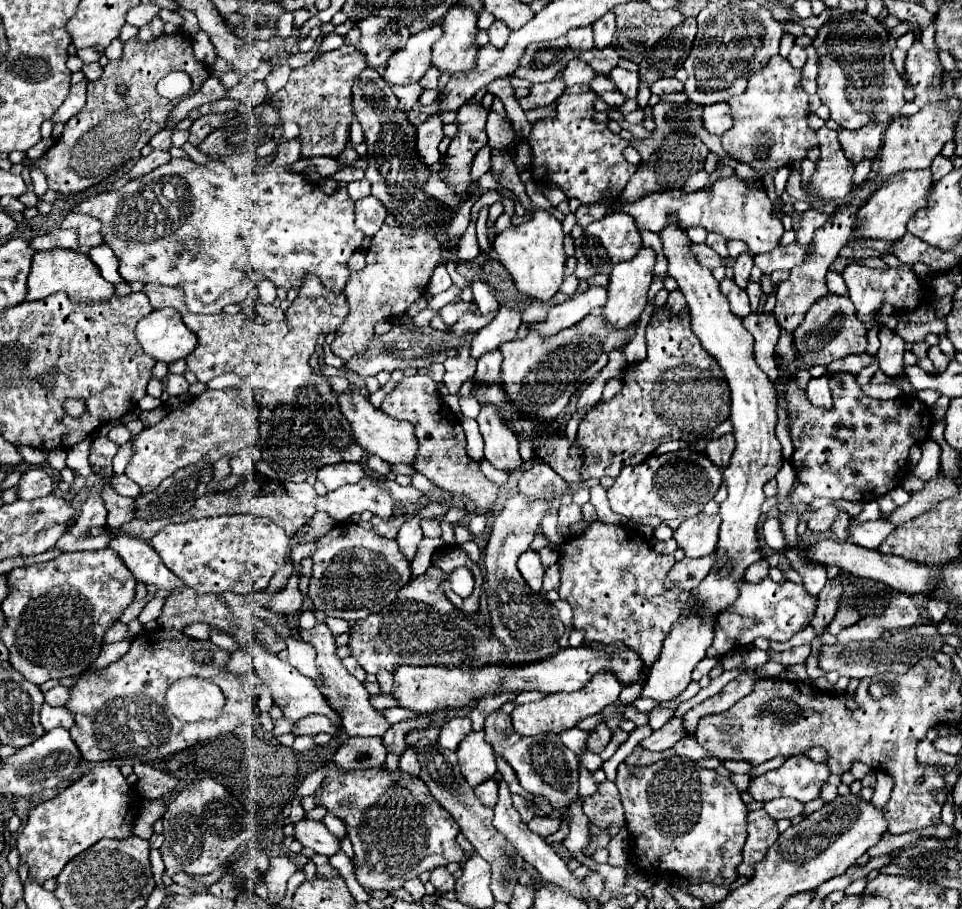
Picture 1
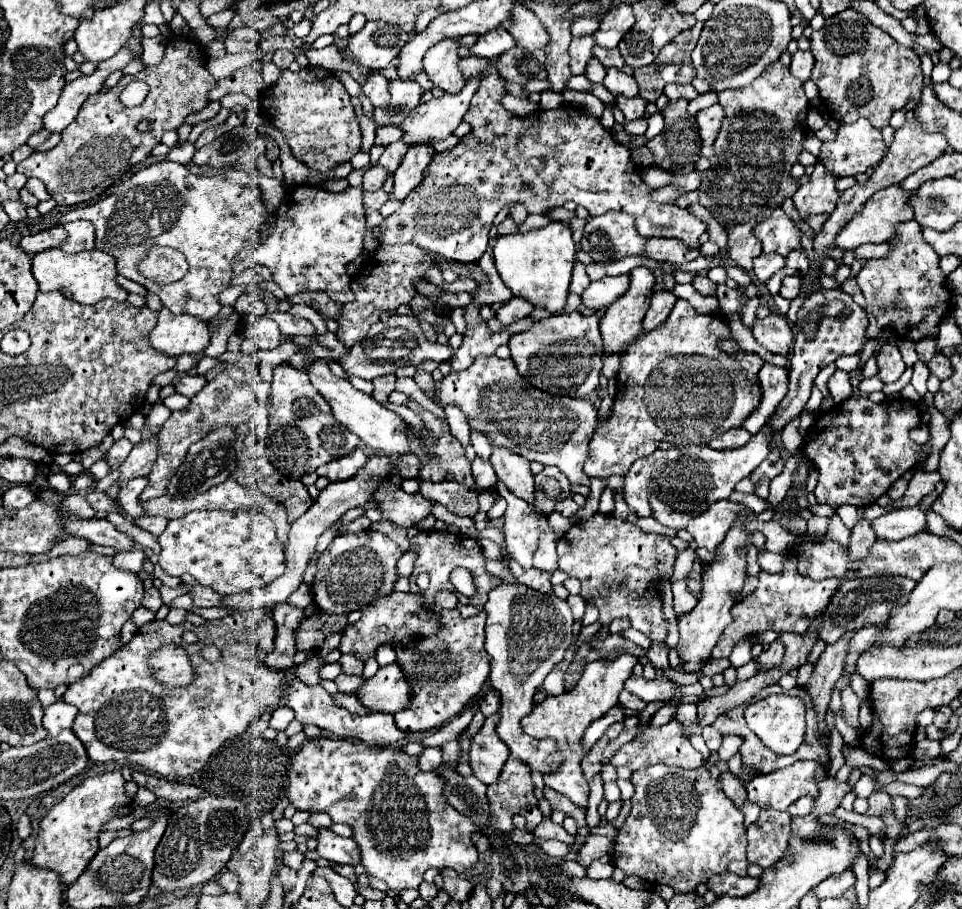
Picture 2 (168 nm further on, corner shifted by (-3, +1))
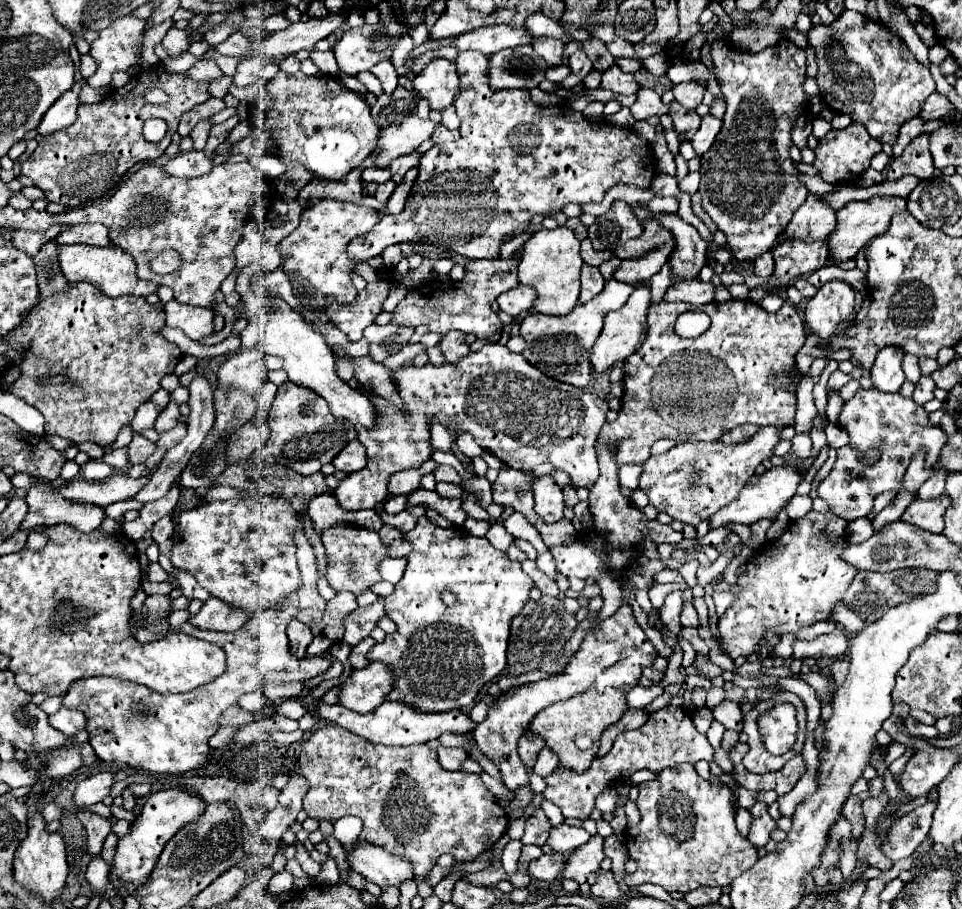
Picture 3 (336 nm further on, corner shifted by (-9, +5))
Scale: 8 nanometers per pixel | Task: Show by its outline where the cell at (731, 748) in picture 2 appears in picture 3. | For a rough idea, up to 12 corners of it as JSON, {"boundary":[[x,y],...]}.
{"boundary":[[723,700],[713,718],[727,730],[741,732],[741,706]]}

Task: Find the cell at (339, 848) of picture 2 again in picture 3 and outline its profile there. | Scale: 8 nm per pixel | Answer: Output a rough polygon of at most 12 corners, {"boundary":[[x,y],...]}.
{"boundary":[[357,838],[349,868],[379,886],[413,878],[409,860]]}

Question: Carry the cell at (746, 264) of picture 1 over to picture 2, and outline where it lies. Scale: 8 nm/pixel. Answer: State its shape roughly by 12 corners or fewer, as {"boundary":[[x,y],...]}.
{"boundary":[[783,52],[719,92],[725,118],[699,202],[747,272],[753,228],[799,188],[809,132]]}

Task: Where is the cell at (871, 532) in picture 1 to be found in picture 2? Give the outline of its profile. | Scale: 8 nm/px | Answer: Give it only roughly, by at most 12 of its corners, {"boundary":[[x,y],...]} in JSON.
{"boundary":[[937,490],[915,508],[899,508],[873,520],[877,538],[903,540],[927,530],[925,514]]}

